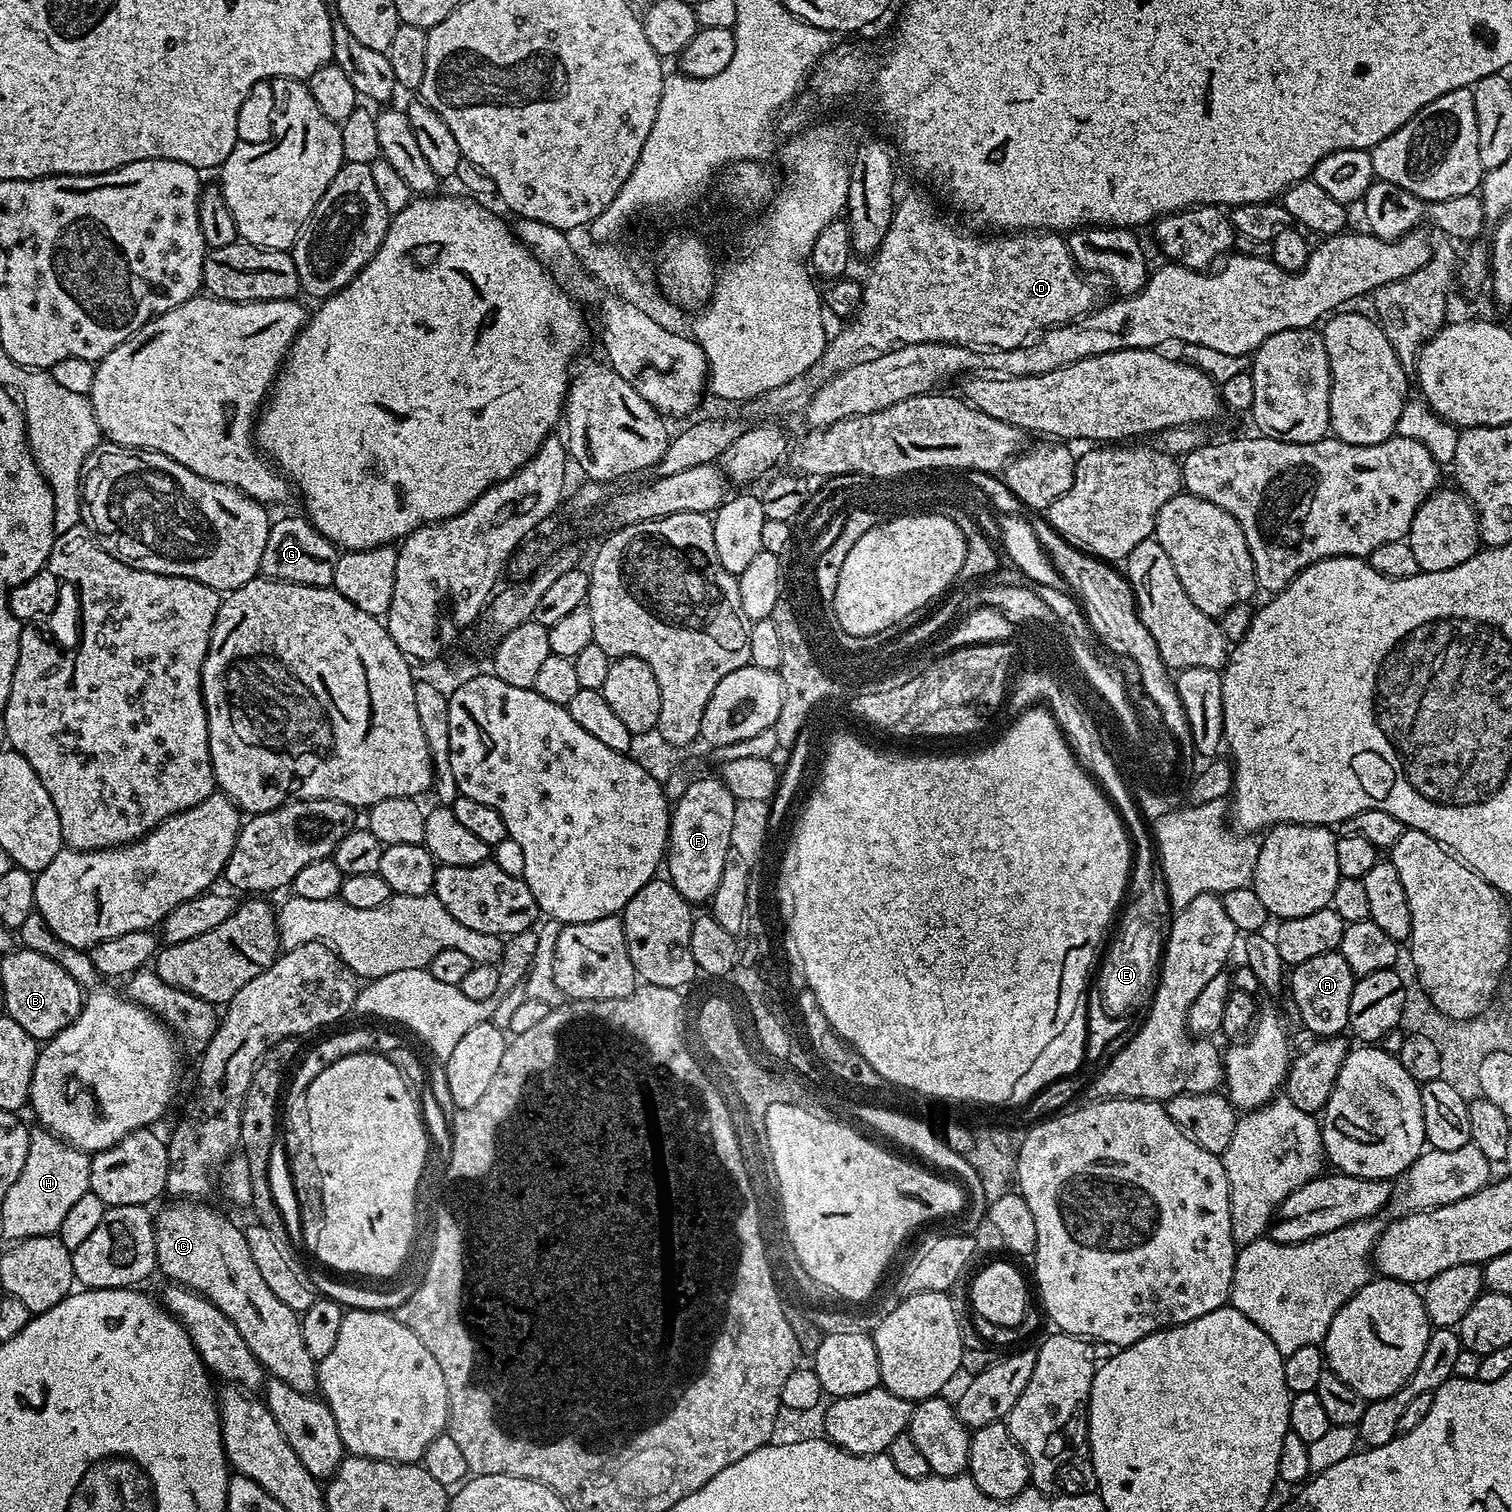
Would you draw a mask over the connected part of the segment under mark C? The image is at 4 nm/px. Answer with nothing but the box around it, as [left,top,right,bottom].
[154,1198,318,1393]

